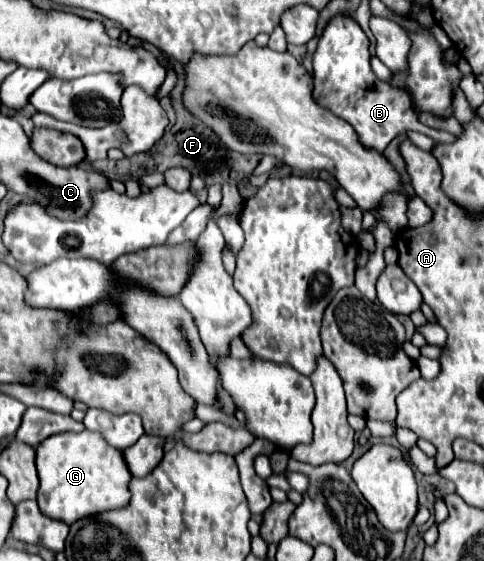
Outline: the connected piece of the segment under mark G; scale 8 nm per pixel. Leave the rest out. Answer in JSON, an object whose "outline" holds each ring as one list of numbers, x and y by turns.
{"outline":[[60,432,46,438,36,448,36,468,40,478,38,506,48,518,72,524,88,514,128,504,128,482,132,476,126,468,124,456,96,432]]}

